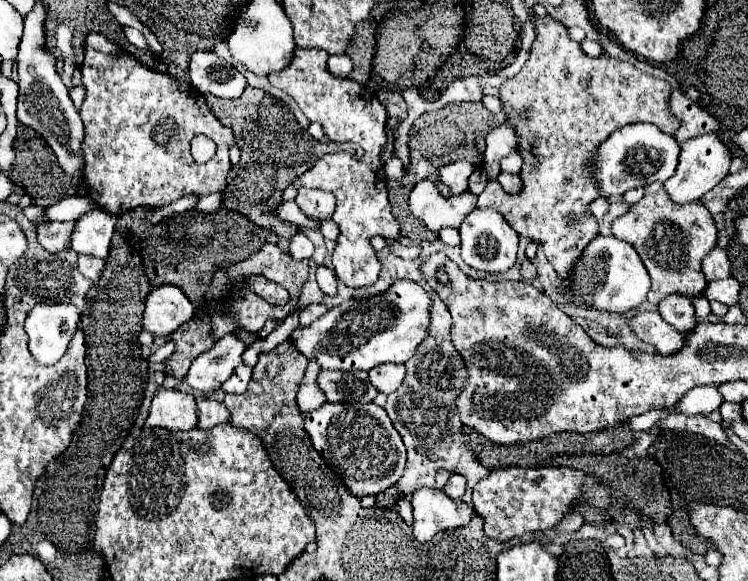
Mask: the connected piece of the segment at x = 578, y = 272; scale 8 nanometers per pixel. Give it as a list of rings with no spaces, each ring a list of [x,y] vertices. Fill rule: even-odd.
[[[596,236],[590,246],[582,252],[582,258],[574,264],[570,272],[570,284],[556,286],[556,292],[564,302],[574,304],[578,308],[596,308],[598,312],[608,314],[626,314],[640,306],[646,300],[650,290],[650,276],[636,254],[636,250],[614,236]]]

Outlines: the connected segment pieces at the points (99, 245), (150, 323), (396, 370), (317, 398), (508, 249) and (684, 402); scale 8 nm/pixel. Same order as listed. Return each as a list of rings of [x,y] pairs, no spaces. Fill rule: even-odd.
[[[100,208],[86,212],[74,224],[70,248],[78,254],[92,254],[98,258],[108,258],[110,240],[116,226],[116,216],[102,212]]]
[[[164,284],[148,294],[142,324],[152,336],[170,336],[176,328],[188,322],[192,314],[194,306],[184,292],[178,286]]]
[[[382,364],[368,372],[368,380],[378,392],[392,394],[404,380],[404,364]]]
[[[314,360],[308,362],[308,370],[306,370],[306,376],[300,384],[300,390],[298,390],[298,408],[302,410],[302,414],[308,414],[310,410],[318,410],[326,398],[316,390],[316,374],[318,374],[320,366],[316,366]]]
[[[476,208],[472,210],[466,220],[460,224],[460,238],[462,238],[462,260],[476,270],[486,272],[506,272],[516,262],[518,252],[518,234],[506,222],[506,218],[494,208]]]
[[[698,386],[690,390],[678,404],[678,412],[694,416],[694,414],[710,414],[718,410],[722,404],[722,396],[718,394],[716,386]]]

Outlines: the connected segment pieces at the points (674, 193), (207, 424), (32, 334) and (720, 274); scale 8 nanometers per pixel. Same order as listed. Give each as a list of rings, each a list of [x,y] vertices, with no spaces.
[[[702,134],[698,138],[688,138],[686,142],[680,144],[680,148],[682,152],[680,152],[680,164],[676,168],[676,174],[670,180],[666,180],[664,186],[674,202],[686,204],[696,198],[702,198],[708,190],[712,190],[728,176],[730,150],[716,134]]]
[[[198,398],[196,406],[198,406],[198,424],[196,424],[198,428],[208,430],[208,428],[214,428],[216,424],[228,422],[228,410],[222,402]]]
[[[36,304],[24,322],[30,352],[36,362],[58,362],[80,322],[80,310],[70,304]]]
[[[716,244],[714,250],[702,261],[702,270],[708,282],[730,276],[730,260],[722,246]]]

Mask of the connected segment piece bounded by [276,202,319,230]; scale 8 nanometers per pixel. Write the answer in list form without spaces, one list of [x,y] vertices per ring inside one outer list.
[[[284,202],[284,204],[280,206],[280,210],[276,210],[276,216],[278,216],[280,220],[292,222],[292,224],[302,226],[302,228],[310,228],[312,230],[319,229],[317,222],[306,218],[306,216],[302,214],[302,210],[298,208],[298,204],[296,204],[296,202]]]

